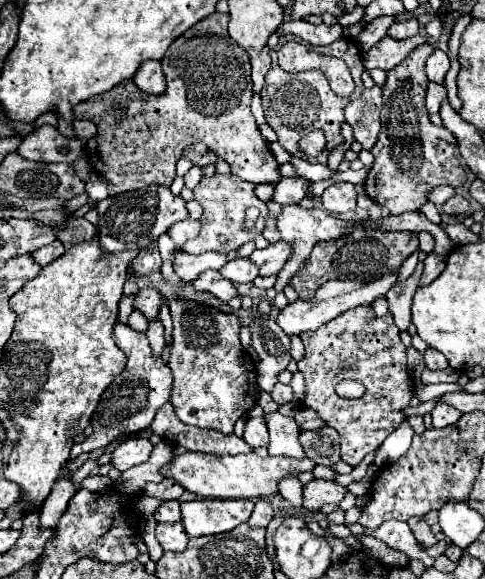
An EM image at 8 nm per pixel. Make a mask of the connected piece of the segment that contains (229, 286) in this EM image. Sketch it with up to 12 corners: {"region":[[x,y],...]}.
{"region":[[216,270],[194,280],[196,290],[222,302],[238,296],[236,286]]}

